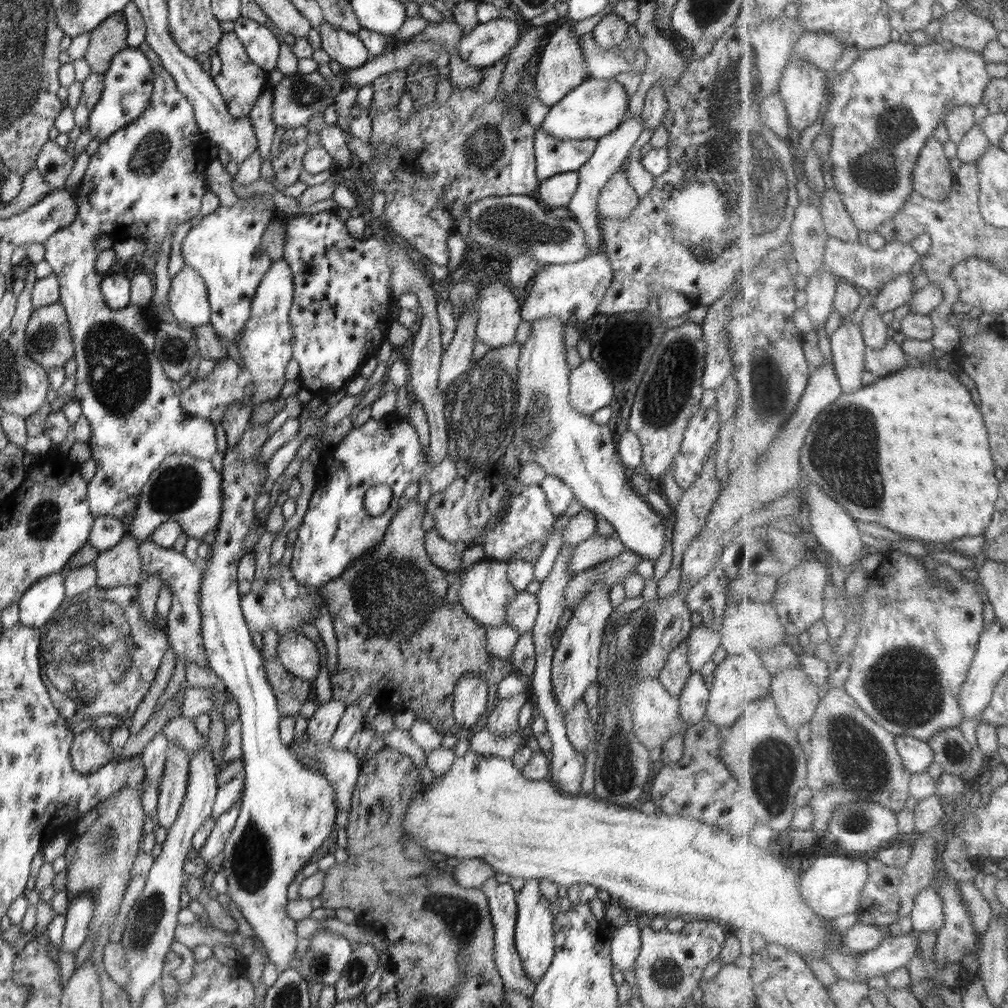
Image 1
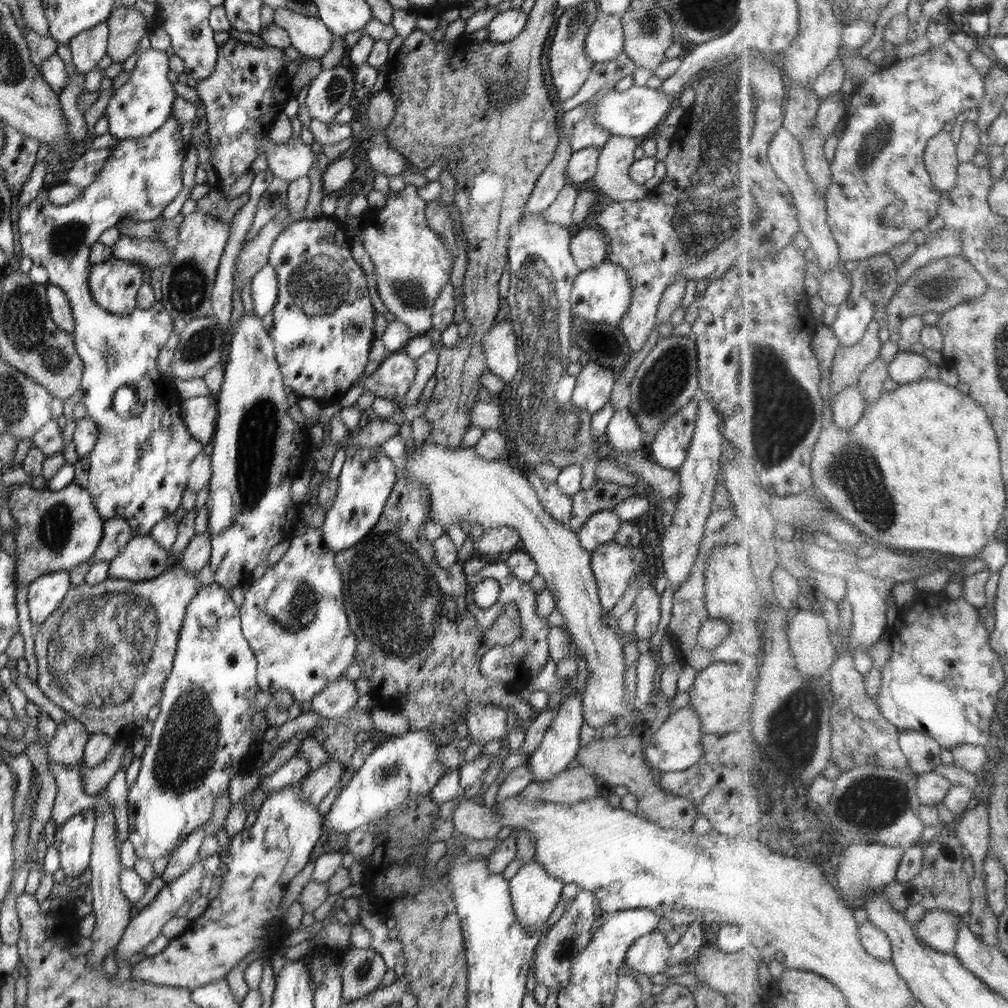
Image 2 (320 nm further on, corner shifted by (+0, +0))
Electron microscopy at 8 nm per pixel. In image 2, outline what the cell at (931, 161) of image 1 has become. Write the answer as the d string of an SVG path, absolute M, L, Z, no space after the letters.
M943 131L930 142L926 162L941 191L950 192L957 188L962 163L959 158L959 144L954 142L951 132Z

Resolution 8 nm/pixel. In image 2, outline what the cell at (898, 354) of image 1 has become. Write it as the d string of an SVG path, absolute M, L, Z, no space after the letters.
M900 351L891 362L891 378L900 386L910 385L925 378L932 364L932 360L925 353Z

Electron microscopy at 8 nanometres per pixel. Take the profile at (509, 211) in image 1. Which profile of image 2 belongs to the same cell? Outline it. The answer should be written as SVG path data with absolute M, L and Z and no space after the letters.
M599 228L575 230L570 240L570 252L579 271L588 270L607 260L608 239Z

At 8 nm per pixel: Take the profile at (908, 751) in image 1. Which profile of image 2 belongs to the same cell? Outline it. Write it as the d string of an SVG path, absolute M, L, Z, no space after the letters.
M902 730L901 747L908 755L913 769L920 775L936 771L944 764L942 762L942 752L944 752L942 743L928 733Z

